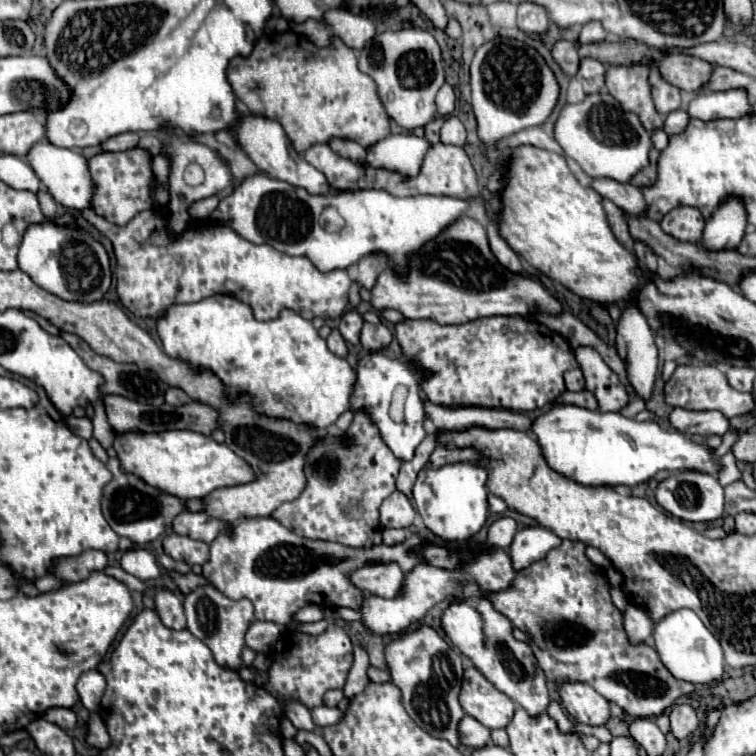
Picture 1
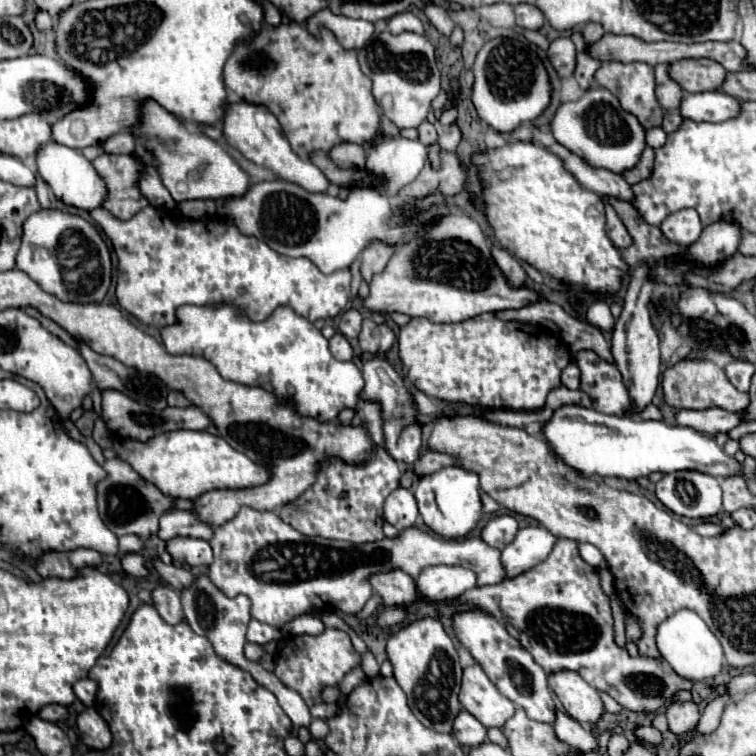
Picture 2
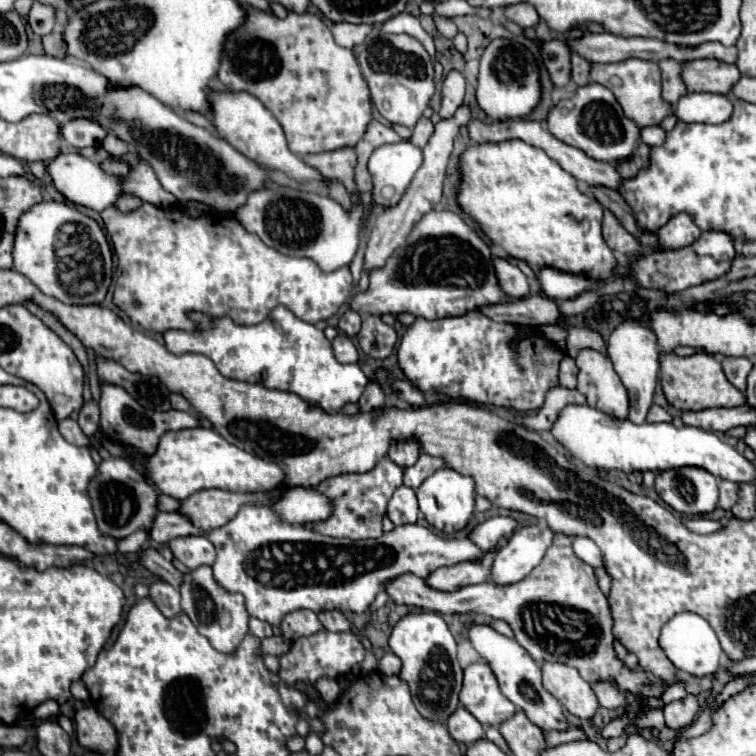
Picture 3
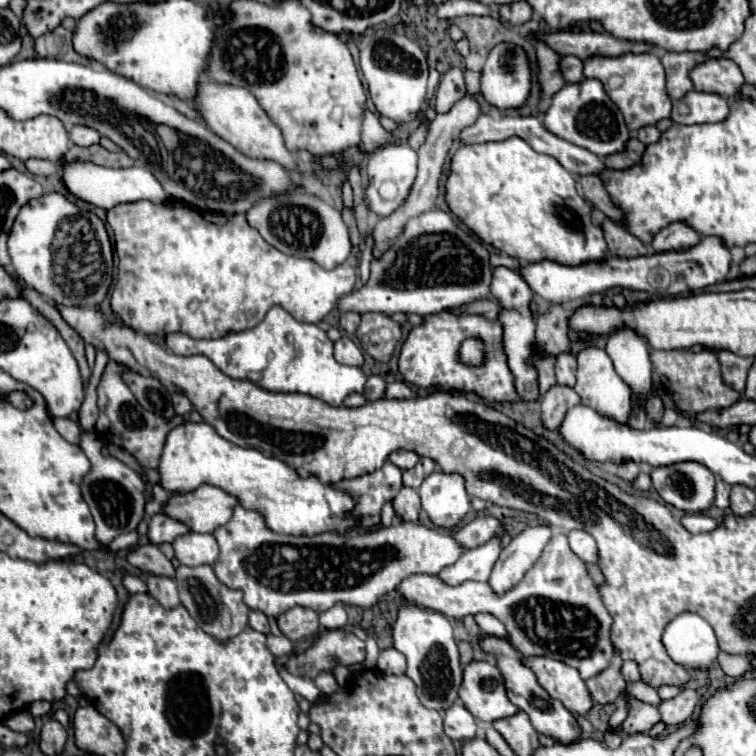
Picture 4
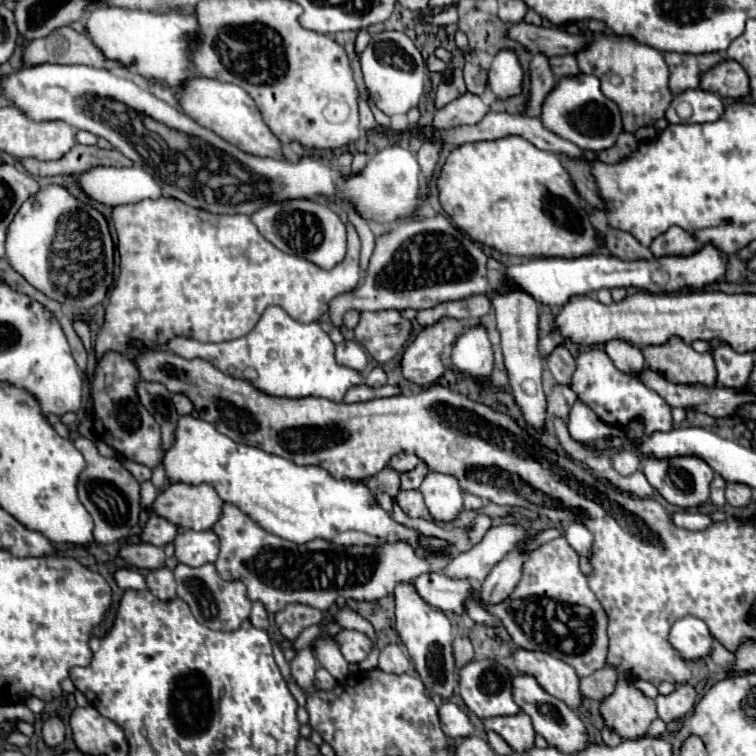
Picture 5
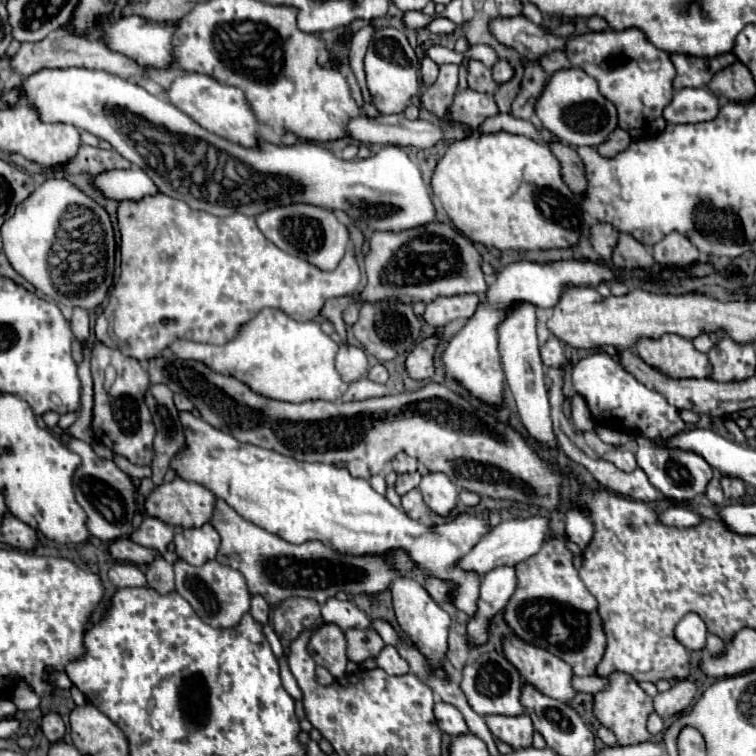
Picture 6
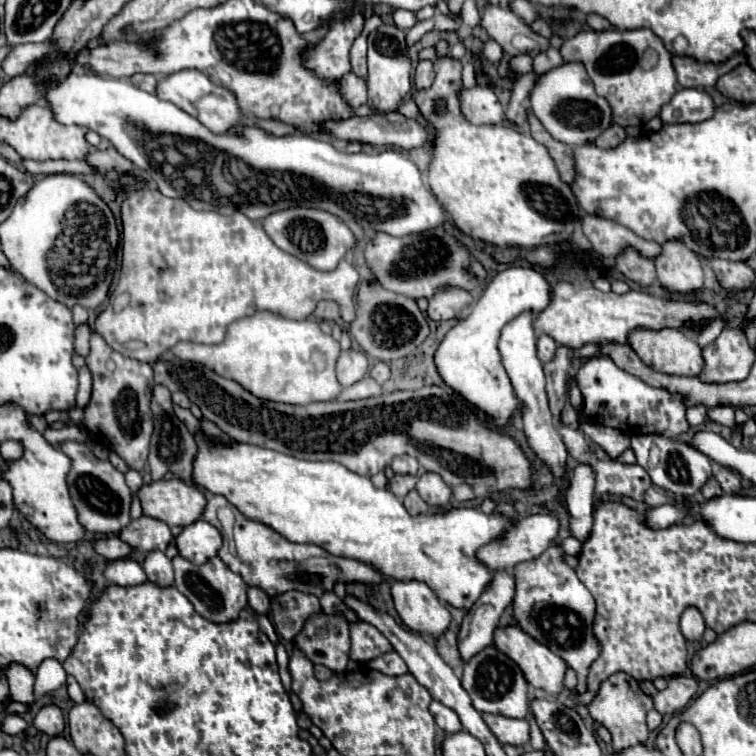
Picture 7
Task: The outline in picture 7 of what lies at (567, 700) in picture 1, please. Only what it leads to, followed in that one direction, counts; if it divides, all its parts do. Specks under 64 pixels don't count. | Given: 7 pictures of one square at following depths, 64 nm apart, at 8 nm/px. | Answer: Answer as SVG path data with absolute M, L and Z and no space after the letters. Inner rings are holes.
M518 624L512 626L504 626L504 628L494 628L494 644L500 652L506 652L506 656L510 656L524 672L526 680L540 688L546 690L550 694L558 694L562 688L562 680L564 680L564 672L566 672L566 662L556 656L554 652L550 652L550 648L546 648L544 644L540 644L538 640L534 640L530 634L526 634Z

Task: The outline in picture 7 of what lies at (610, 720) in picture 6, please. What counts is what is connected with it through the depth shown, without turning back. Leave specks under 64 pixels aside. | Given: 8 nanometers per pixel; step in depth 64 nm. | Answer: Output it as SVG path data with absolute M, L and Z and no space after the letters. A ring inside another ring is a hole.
M618 672L614 676L610 676L602 684L598 696L588 706L590 716L596 722L600 722L604 728L608 728L608 732L612 734L612 748L614 750L624 750L624 748L638 746L638 744L646 742L646 738L648 738L646 714L652 708L654 708L652 698L648 694L644 694L642 688L640 688L640 684L632 676L628 676L626 672Z

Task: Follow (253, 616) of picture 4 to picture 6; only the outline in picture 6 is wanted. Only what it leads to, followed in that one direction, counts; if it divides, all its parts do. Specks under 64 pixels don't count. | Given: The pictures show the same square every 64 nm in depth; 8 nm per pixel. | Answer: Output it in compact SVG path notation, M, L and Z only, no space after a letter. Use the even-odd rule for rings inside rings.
M260 594L252 596L252 602L250 602L250 614L252 614L260 624L266 624L266 622L268 622L270 604L264 600L264 596L260 596Z

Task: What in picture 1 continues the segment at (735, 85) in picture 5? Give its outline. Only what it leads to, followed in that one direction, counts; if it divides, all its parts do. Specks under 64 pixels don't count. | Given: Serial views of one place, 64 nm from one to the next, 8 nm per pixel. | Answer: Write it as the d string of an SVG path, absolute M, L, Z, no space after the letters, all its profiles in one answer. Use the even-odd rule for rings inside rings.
M672 52L670 56L658 56L656 62L662 68L662 76L666 76L670 84L686 92L698 92L710 80L714 70L714 64L706 60L676 52Z

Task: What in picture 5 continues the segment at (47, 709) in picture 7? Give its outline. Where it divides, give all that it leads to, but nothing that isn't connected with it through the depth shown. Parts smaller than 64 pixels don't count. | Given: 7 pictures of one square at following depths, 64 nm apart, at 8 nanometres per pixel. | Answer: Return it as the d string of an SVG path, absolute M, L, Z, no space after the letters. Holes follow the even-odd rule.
M48 718L42 728L42 738L48 746L58 746L64 740L64 722L60 718Z

